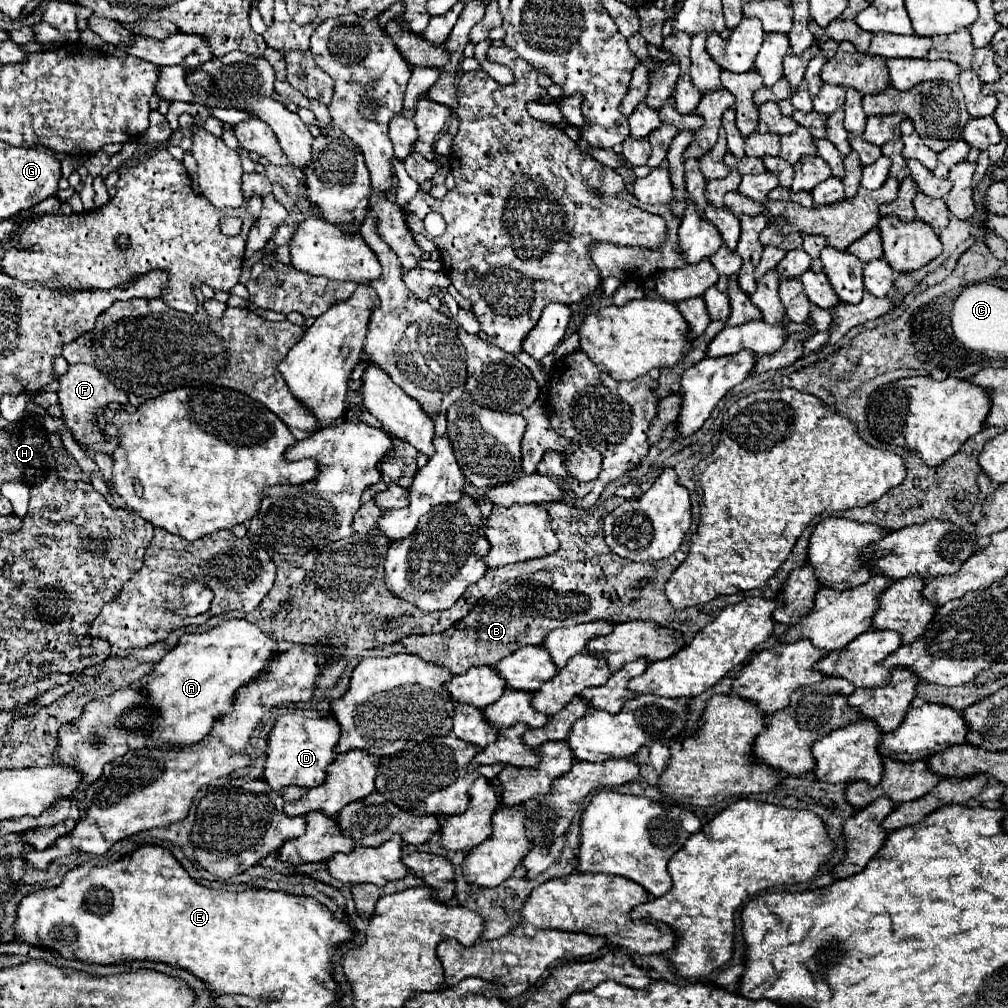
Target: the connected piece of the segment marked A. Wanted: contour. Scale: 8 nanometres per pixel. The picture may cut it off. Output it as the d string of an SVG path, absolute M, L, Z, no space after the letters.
M224 619L216 627L204 633L184 633L174 649L170 649L162 661L144 677L144 687L150 703L160 711L160 721L154 725L150 745L190 745L204 739L214 723L234 707L236 693L268 673L268 665L274 661L276 639L262 631L256 623L246 619Z

